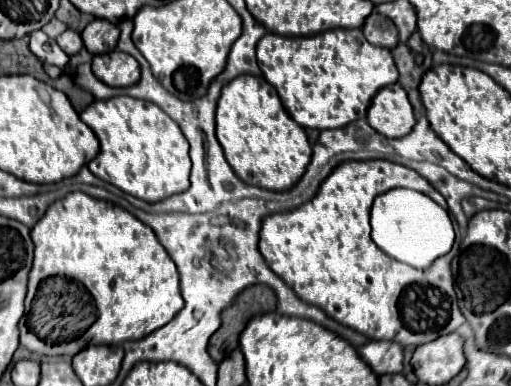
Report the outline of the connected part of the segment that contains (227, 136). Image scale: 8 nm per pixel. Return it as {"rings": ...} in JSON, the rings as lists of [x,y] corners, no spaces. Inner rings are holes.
{"rings":[[[239,75],[221,89],[217,103],[217,139],[227,163],[237,177],[249,185],[287,191],[291,189],[311,159],[311,145],[305,129],[285,111],[275,87],[263,77]]]}

